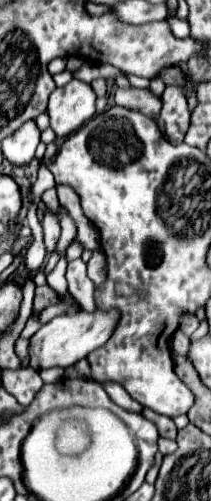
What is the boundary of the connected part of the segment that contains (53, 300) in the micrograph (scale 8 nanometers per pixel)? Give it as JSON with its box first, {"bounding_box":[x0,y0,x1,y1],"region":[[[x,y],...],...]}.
{"bounding_box":[34,284,80,312],"region":[[[44,284],[44,286],[38,286],[36,288],[36,296],[34,296],[34,312],[40,312],[40,310],[44,310],[46,306],[50,306],[50,304],[60,304],[60,302],[66,302],[66,304],[70,304],[70,310],[72,312],[78,312],[80,308],[76,306],[76,300],[70,296],[70,294],[64,294],[64,296],[60,296],[56,290],[52,290],[48,284]]]}

